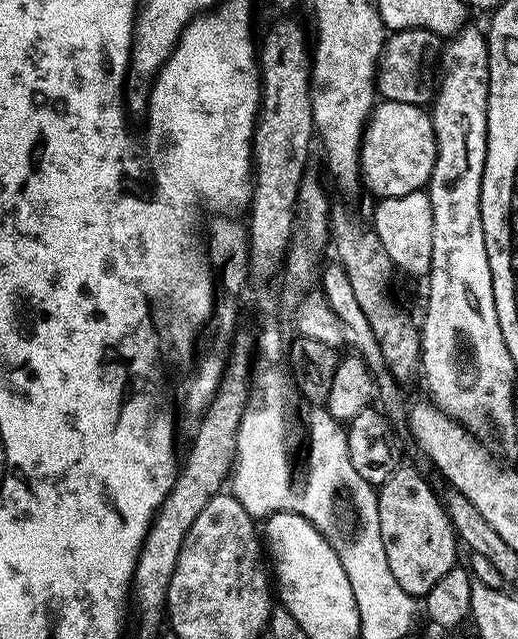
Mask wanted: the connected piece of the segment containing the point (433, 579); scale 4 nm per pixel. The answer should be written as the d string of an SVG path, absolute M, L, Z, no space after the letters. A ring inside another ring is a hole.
M398 467L377 489L379 531L387 551L388 566L407 595L423 599L457 564L459 542L438 494L413 469Z

